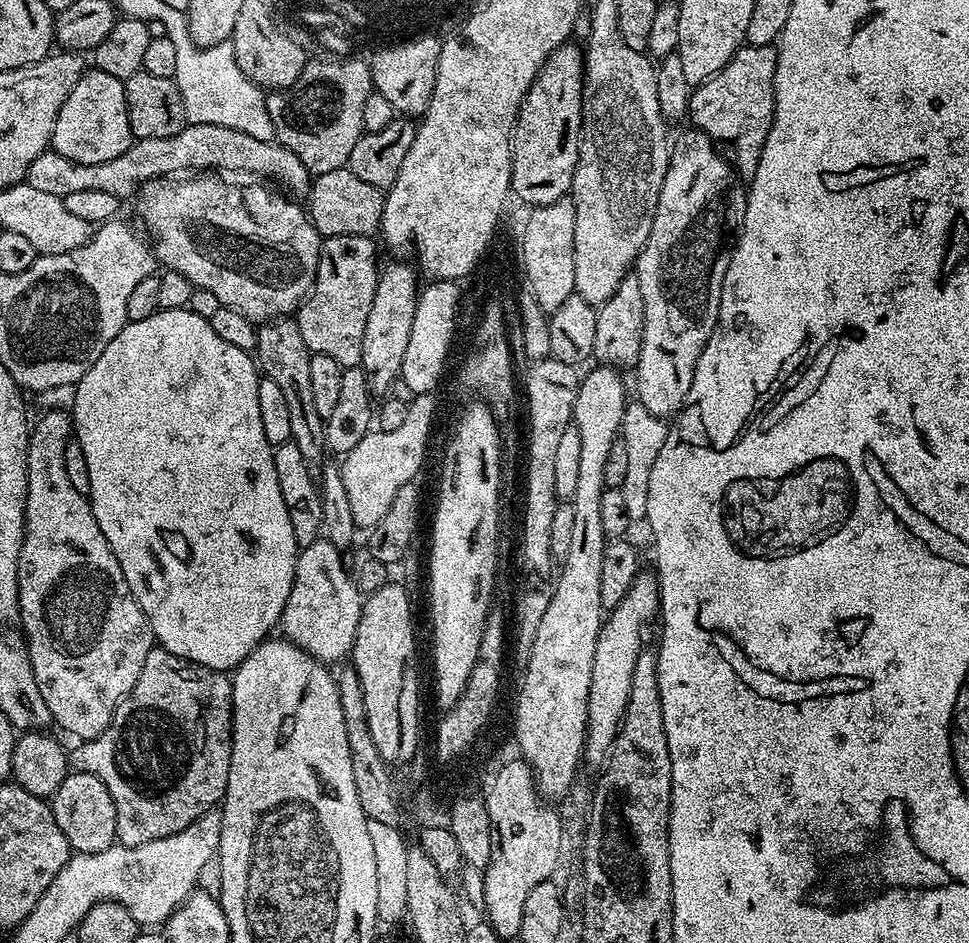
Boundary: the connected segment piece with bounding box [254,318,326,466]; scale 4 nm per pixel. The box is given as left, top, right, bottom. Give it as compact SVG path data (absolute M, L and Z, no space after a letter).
M295 319L270 320L257 327L254 359L259 371L267 380L275 382L281 388L290 413L291 443L298 446L298 451L304 455L309 466L316 466L325 459L323 456L326 456L326 445L324 420L314 406L314 393L310 390L310 358L312 355L306 342L302 342L302 334L298 330Z

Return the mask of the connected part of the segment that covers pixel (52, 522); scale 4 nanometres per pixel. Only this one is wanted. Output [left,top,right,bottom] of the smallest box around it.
[18,411,154,741]

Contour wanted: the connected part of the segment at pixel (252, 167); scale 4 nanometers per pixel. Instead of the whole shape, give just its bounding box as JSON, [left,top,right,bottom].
[26,124,314,198]

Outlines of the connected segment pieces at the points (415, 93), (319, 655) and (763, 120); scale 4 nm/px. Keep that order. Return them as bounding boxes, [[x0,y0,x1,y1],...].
[[370,40,442,118],[279,538,362,662],[687,43,777,178]]

